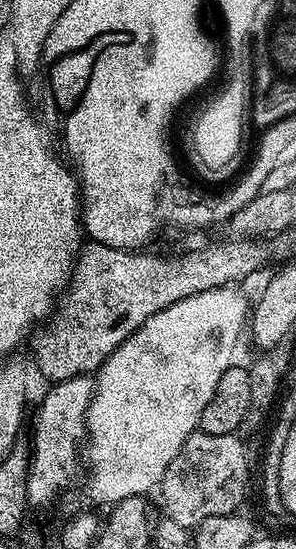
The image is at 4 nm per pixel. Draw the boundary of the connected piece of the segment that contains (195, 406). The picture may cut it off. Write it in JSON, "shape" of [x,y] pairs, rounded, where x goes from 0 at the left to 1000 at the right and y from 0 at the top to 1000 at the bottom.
{"shape":[[[777,521],[686,528],[686,536],[645,536],[645,543],[618,543],[605,550],[564,557],[564,565],[537,565],[537,572],[510,572],[510,579],[497,579],[497,587],[483,587],[483,594],[463,597],[446,610],[422,617],[331,670],[321,681],[311,730],[301,734],[291,758],[287,792],[287,821],[294,820],[301,845],[294,903],[314,916],[378,922],[412,913],[416,907],[503,900],[514,889],[520,894],[541,883],[564,849],[578,849],[578,842],[591,842],[591,827],[605,827],[605,820],[618,820],[642,791],[669,785],[686,740],[699,740],[699,732],[713,732],[713,718],[726,718],[726,703],[740,703],[740,689],[753,689],[753,681],[770,670],[791,668],[787,639],[797,638],[801,625],[814,619],[814,603],[824,597],[831,603],[834,585],[848,576],[848,546],[838,546],[807,526],[811,523]]]}

